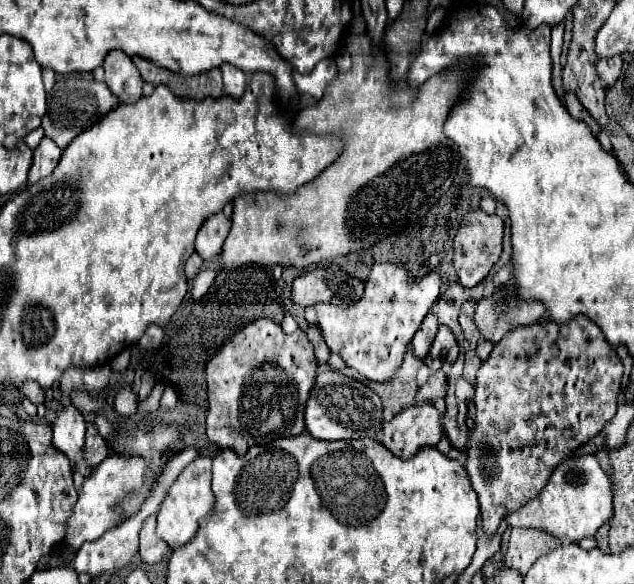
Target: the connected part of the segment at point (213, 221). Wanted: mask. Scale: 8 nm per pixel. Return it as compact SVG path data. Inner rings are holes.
M222 212L208 216L208 220L204 220L204 224L196 234L196 252L204 260L216 258L222 250L228 232L230 232L230 220Z

